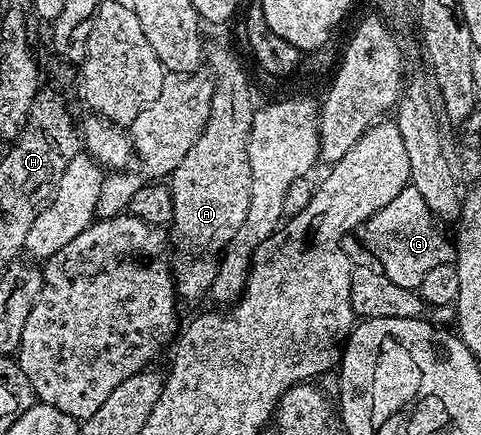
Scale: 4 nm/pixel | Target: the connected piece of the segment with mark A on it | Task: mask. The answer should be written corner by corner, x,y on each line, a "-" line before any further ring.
213,45
210,49
208,46
207,69
213,78
211,115
207,115
207,123
199,139
195,139
191,151
183,155
183,163
175,167
167,181
173,200
171,268
173,284
176,285
177,296
182,302
197,301
204,293
206,296
212,290
217,266
221,264
225,250
233,244
235,231
239,231
239,226
247,216
247,206
251,203
251,159
247,157
247,143
255,112
253,89
249,86
249,77
245,74
240,59
225,45

